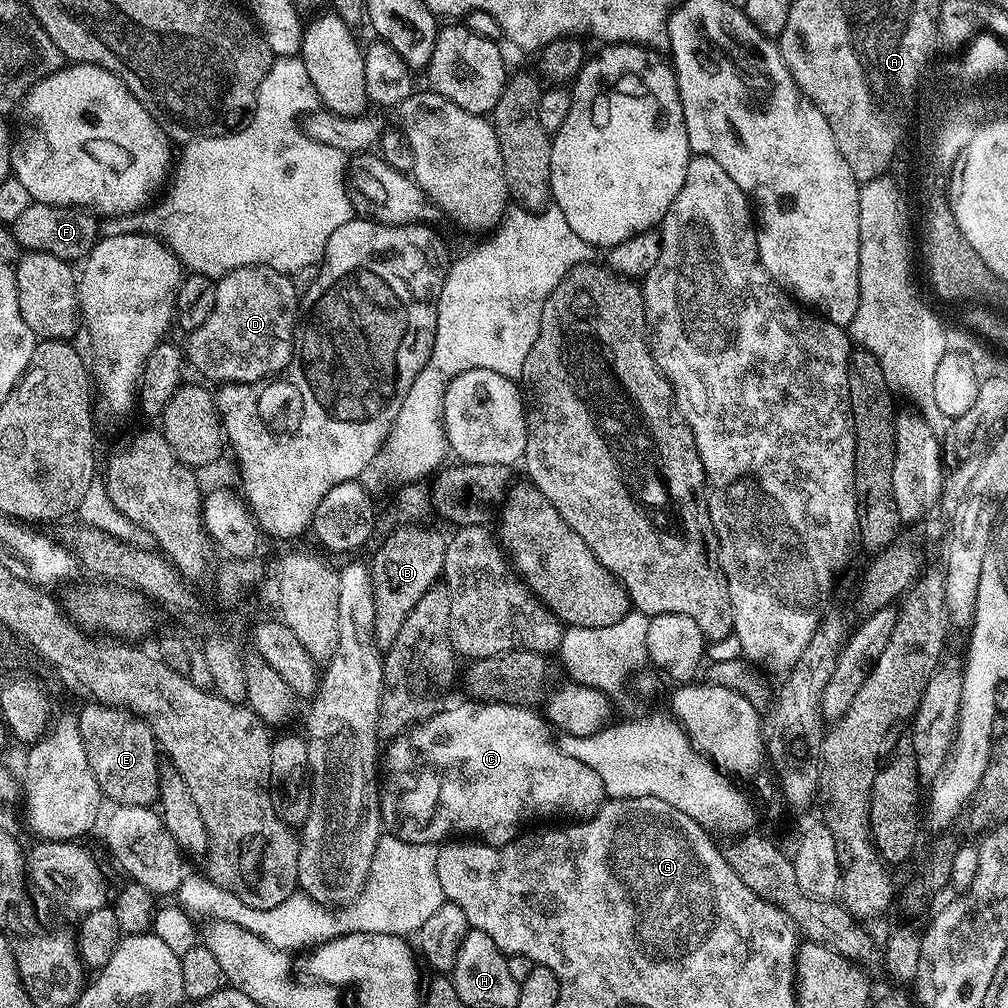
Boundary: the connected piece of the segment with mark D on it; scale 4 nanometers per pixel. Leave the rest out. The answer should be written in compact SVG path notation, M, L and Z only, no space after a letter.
M248 264L245 268L235 268L228 275L219 277L216 280L214 310L210 310L210 318L206 318L198 330L187 333L187 363L191 367L193 364L205 376L205 381L220 380L225 385L255 385L283 373L292 361L298 319L298 288L296 292L292 280L291 275L268 268L265 264Z

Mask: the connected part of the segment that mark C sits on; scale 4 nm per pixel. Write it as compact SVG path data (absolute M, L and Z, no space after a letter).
M467 703L456 704L449 712L437 711L424 721L424 736L414 737L417 761L432 768L433 776L429 784L420 782L399 793L396 820L400 823L400 839L411 844L436 844L447 841L451 832L473 832L473 837L483 843L499 846L516 839L520 823L531 816L564 815L582 821L590 819L604 805L602 778L586 762L562 754L543 715L535 716L533 709L517 708L515 704Z

